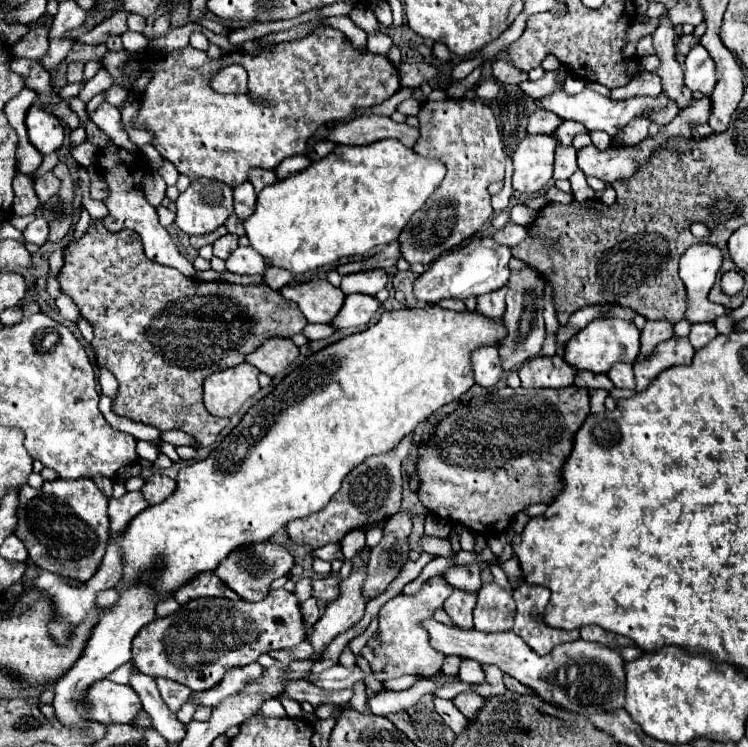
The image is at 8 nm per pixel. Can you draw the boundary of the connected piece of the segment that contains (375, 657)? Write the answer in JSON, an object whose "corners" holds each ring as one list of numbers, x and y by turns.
{"corners":[[431,577,419,593,407,597,397,595,389,599,379,611,379,629,367,641,363,649,363,657,371,665,375,679,385,681,401,675,437,675,443,665,443,653,435,653,427,641,427,631,419,625,423,617,433,617,433,611,443,607,445,599,453,593,453,589,443,581,443,577]]}

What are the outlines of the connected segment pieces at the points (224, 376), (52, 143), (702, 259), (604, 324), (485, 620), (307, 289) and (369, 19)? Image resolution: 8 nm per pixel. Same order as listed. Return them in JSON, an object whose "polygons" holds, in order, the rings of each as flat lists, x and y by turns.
{"polygons":[[[241,363,231,369,211,373,203,381,203,403,215,417,231,417,237,409,259,391,259,369]],[[35,101,25,117,25,127,29,135,29,143,41,153,53,153,62,147,65,139,65,129,61,121,43,109,41,101]],[[705,241,691,245,679,263,679,275,687,287,687,321,715,321,719,315,727,315,729,309,707,299,707,293,721,269,723,253,719,247]],[[595,319,577,335,573,335,565,347,565,361,577,369,587,369,591,373,607,373,617,361,633,363,639,355,639,329,633,321,625,319]],[[495,581,483,583,477,593,475,605,475,629,485,633,499,633,513,629,515,601,509,591,499,587]],[[311,279,301,285,287,285,281,289,285,299,297,303,299,311,309,323,329,323,343,307,345,295,325,279]],[[355,7,349,17,351,17,353,23,355,23,357,27,361,27,367,35,379,31,379,23,377,23,377,19,375,19,375,15,373,15,373,11,371,11,369,7]]]}

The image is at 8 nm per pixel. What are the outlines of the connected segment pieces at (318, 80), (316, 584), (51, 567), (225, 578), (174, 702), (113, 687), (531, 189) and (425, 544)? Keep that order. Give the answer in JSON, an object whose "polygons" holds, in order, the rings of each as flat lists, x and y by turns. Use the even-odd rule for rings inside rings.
{"polygons":[[[317,27,311,35,307,35,305,39,297,39,297,41,289,41,289,43,277,43,273,49,267,49,259,55,247,55,243,51,235,51,235,53,225,53,221,55,219,59,209,59,205,51,199,51,199,49,193,49,191,45,183,47,183,49,175,49,171,53,151,53,147,51,145,55,139,53,139,59,147,63,147,71,151,71,151,81,147,83,143,95,141,95,141,105,139,105,139,113,137,117,133,119,133,127,143,127,147,131,153,133,153,147,161,153,163,159,171,161,175,165,175,169,181,173,181,175,187,175,191,181,197,181,201,177,207,177,207,179,215,179,215,181,221,181,229,187,237,187,239,183,243,183,247,179,247,173,249,169,253,167,259,167,259,169,275,169,285,157,293,157,293,155,303,155,303,149,307,145,307,139,315,133,317,127,325,125,325,123,341,123,341,121,347,121,353,117,355,109,361,109,361,107,373,107,373,105,379,105,383,103,385,99,389,99,393,93,399,91,399,73,397,73,397,67,383,55,375,55,375,53,369,53,367,49,363,51,357,51,351,41,337,29,333,27],[227,65,241,65,245,67,247,75,249,75,249,95,223,95,223,93,217,93,211,89,209,81,215,73,219,73,219,69,227,67],[255,99,265,99,267,105,257,105]],[[333,575,321,577,321,579,313,579,311,585,313,585,313,597,315,599,333,601,335,597,339,597,339,583,335,581]],[[55,479,45,481,41,489,33,489,29,485,21,487,21,505,19,505,19,523,15,535,23,539,29,553,37,553,37,557,31,557,39,569,51,571,55,575,73,577,77,581,87,581,91,575,99,569,107,541,109,541,109,515,107,515,107,503,109,499,105,493,99,491,99,487,93,483,93,479]],[[261,541,261,543,251,543,249,547,239,547,235,551,231,551,217,567,215,567,215,575,229,587,233,589,241,599,245,601,261,601,273,579,283,577,289,573,289,569,295,565,295,557,283,547,277,545,273,541]],[[155,681,157,689,165,701,165,705,171,709,171,713,177,713,181,709,181,705,187,701,187,697,191,695,191,689,187,689,185,685,179,685,175,681]],[[109,679,95,681,83,695,87,717,105,725,131,723,139,713,139,697,129,685,117,685]],[[527,135,515,155,513,155,513,189,519,191,519,193,525,193,525,195,535,195,539,193,547,181,551,181,551,175,553,175,553,153,555,153,555,147,559,143,555,141,555,137,551,135]],[[423,535,421,541,419,541,419,547,421,547,421,551,431,553,431,555,441,555,441,557,447,557,447,559,453,559,455,557,453,551,451,551,451,543,447,539]]]}

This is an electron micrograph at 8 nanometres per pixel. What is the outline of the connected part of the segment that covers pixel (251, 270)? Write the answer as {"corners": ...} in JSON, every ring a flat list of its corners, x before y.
{"corners":[[237,247,227,259,227,269,237,275,261,275,265,271,265,263,253,247]]}

